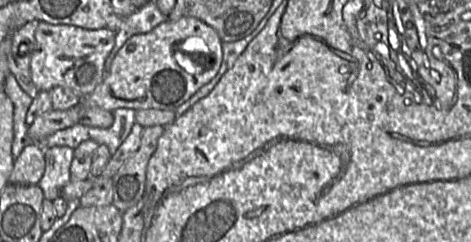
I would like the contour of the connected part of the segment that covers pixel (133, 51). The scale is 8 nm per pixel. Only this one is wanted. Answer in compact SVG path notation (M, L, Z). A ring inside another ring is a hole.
M195 17L166 19L150 32L132 36L113 58L109 71L105 74L103 71L102 81L91 94L73 108L51 110L35 119L27 132L30 143L44 147L48 136L77 124L85 107L98 107L110 112L119 108L175 110L215 77L222 62L222 43L212 27ZM175 51L185 56L192 53L198 61L199 71L187 73L176 63Z

